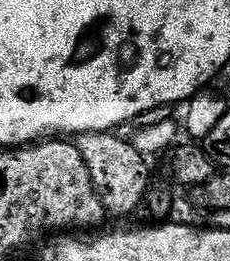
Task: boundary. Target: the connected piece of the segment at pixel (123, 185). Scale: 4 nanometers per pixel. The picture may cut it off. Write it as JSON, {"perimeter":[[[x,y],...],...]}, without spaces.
{"perimeter":[[[114,132],[80,133],[77,144],[81,151],[81,159],[85,159],[85,167],[89,167],[89,175],[95,184],[97,196],[101,199],[104,210],[111,213],[131,213],[140,208],[142,197],[151,183],[153,173],[147,170],[148,158],[138,153],[132,142],[126,137],[115,137]]]}

